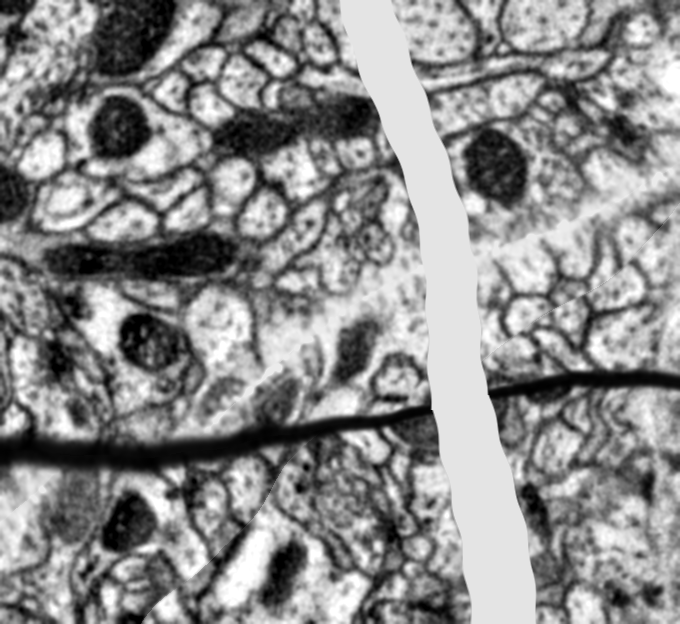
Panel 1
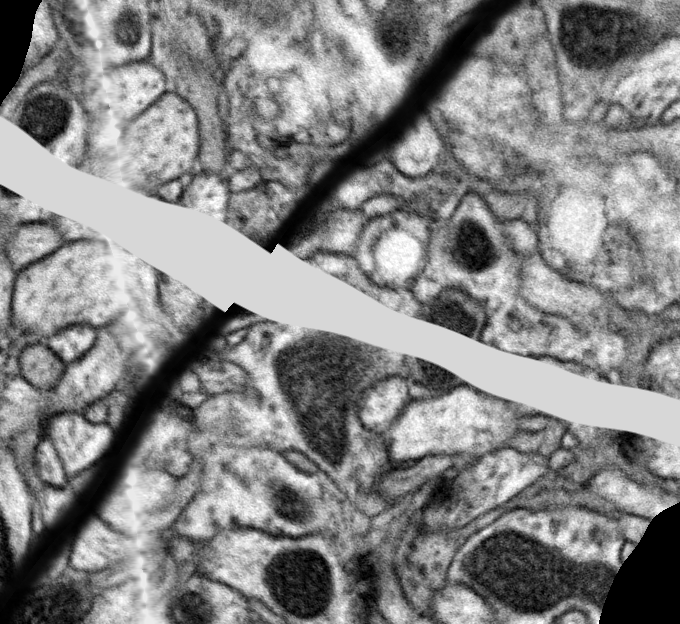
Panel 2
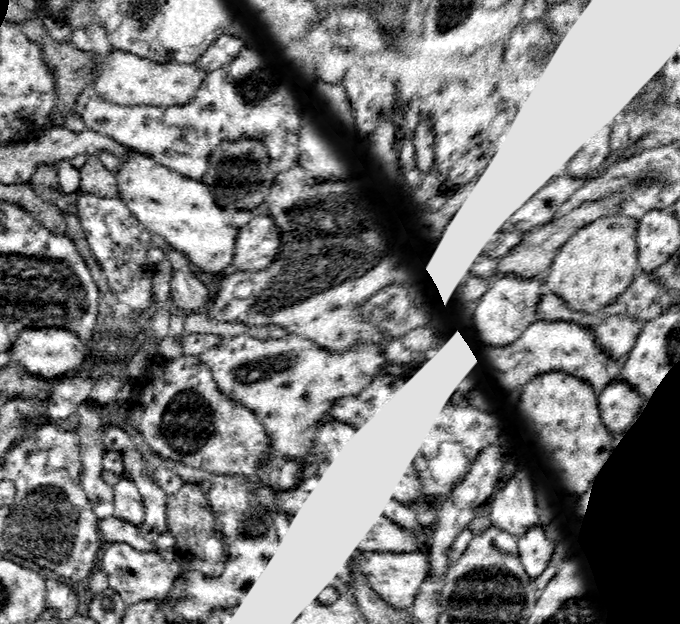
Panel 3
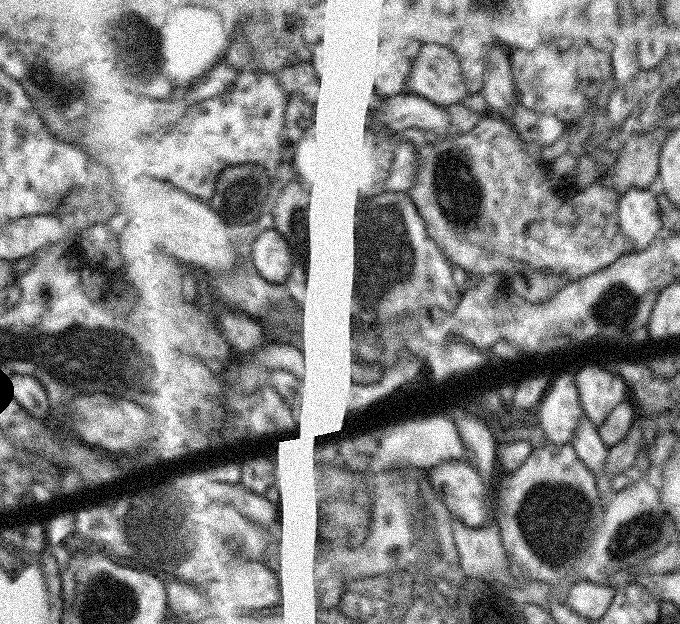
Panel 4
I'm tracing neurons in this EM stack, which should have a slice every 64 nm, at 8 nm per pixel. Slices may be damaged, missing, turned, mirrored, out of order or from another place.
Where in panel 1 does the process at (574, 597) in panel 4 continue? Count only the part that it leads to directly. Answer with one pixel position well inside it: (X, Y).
(42, 157)

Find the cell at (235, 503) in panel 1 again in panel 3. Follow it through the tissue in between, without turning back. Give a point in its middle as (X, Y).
(51, 352)

